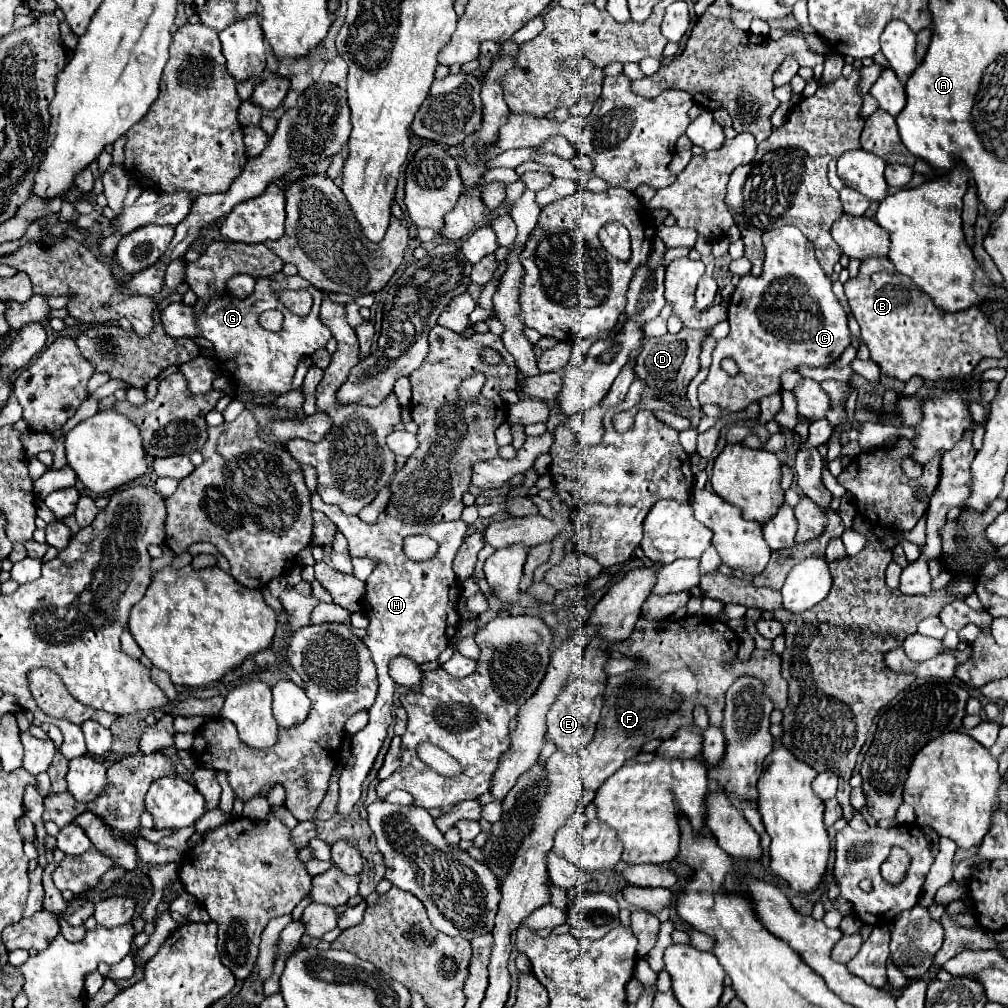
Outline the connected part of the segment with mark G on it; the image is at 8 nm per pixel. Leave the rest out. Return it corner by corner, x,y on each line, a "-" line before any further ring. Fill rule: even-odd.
278,272
274,276
258,278
256,288
248,298
236,298
228,294
212,296
202,314
196,314
194,306
188,306
184,302
174,302
162,310
162,328
168,336
202,336
214,344
212,358
194,358
178,368
188,380
188,392
192,396
208,394
212,390
212,382
218,376
230,376
234,372
240,386
244,386
252,394
280,396
292,390
298,362
304,356
312,356
316,350
324,348
332,338
332,332
320,318
320,290
310,286
310,294
314,298
312,310
308,316
296,316
276,300
276,288
308,288
308,282
302,276
286,276
284,272
-
270,308
278,308
284,314
284,326
280,332
264,330
258,324
258,316

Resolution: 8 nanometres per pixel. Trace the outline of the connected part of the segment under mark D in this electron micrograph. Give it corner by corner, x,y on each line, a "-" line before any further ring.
682,328
678,334
666,334
666,336
660,336
660,338
648,338
644,342
644,348
636,356
634,372
636,372
638,378
644,378
648,388
654,390
654,398
664,394
666,390
678,390
680,396
686,394
688,382
700,370
698,354
700,354
700,346
702,346
704,334
708,334
708,330

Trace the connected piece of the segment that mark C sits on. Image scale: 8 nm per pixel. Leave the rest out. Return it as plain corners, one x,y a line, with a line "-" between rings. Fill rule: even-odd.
782,226
776,230
768,230
762,236
762,242
766,250
764,270
760,276
754,276
754,274
742,276
740,284
736,286
730,298
730,304
728,304
730,332
714,346
710,374
698,386
700,406
718,404
726,412
744,410
750,402
780,392
782,390
780,376
784,372
796,372
798,366
830,366
850,346
846,312
838,302
836,294
832,292
830,278
826,278
824,270
816,260
812,242
796,226
-
724,358
732,358
738,364
736,376
730,376
728,372
722,370

